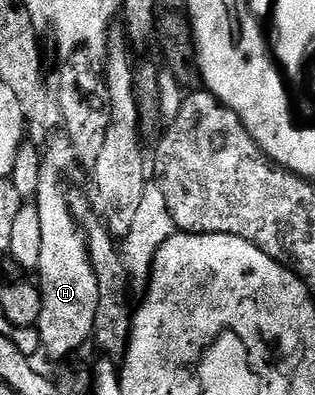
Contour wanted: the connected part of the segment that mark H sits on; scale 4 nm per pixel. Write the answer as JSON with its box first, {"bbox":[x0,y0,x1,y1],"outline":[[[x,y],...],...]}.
{"bbox":[35,140,99,359],"outline":[[[54,140],[48,146],[49,151],[44,152],[41,182],[35,198],[43,234],[43,248],[39,251],[39,267],[36,270],[41,276],[41,314],[35,328],[44,356],[65,359],[68,353],[75,352],[93,336],[95,311],[99,307],[99,283],[89,258],[85,234],[69,210],[70,194],[65,193],[65,172],[75,165],[73,148],[68,140],[60,140]]]}

